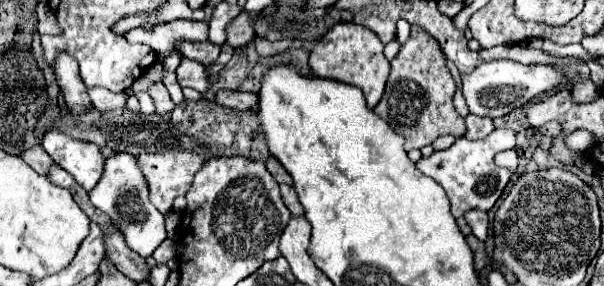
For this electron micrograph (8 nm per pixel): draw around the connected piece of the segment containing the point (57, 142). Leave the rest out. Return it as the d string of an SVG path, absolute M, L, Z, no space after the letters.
M48 131L42 141L44 151L68 171L78 185L86 191L92 191L104 173L104 155L94 143L84 143L68 137L62 131Z

